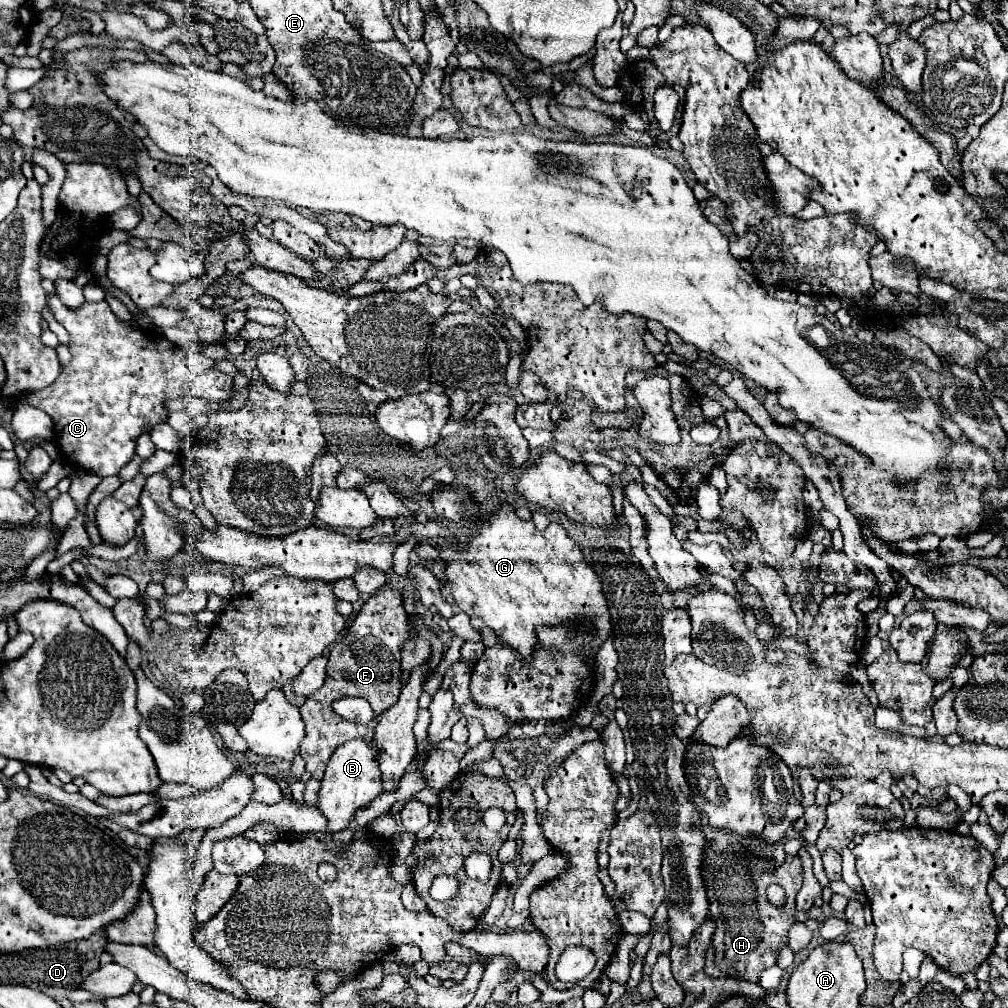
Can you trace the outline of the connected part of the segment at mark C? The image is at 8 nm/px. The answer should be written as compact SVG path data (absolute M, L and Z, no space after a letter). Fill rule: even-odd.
M53 294L49 296L51 310L55 312L57 322L69 332L69 352L71 362L61 368L59 378L33 394L23 396L19 402L31 404L33 408L39 408L47 412L53 418L55 430L57 430L57 444L63 452L65 460L69 464L77 464L99 478L117 476L119 470L135 456L135 444L137 438L143 432L149 432L155 424L165 422L171 412L187 412L193 417L206 414L202 412L200 401L225 402L233 398L233 378L219 372L215 368L215 362L203 356L201 352L189 352L185 354L177 344L169 344L167 338L163 338L157 330L131 330L123 326L115 314L111 312L109 304L97 302L89 304L85 302L79 310L65 310L65 306L59 302L59 298ZM183 398L187 402L185 410L167 410L167 400L179 400Z

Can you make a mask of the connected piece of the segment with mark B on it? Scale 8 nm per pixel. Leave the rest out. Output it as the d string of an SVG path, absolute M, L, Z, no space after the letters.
M355 738L341 744L333 752L333 756L325 768L325 776L321 780L319 802L317 802L317 808L327 818L325 834L335 834L335 832L345 830L349 826L349 822L355 818L355 812L369 806L381 794L379 768L375 766L375 754L377 754L377 750L371 742L355 740Z

